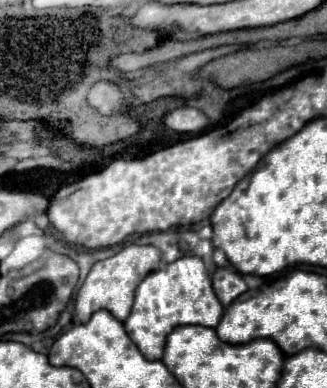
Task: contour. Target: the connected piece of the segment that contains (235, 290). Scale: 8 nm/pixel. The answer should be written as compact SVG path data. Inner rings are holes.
M218 268L212 274L212 286L214 286L214 292L224 308L230 306L230 302L234 298L238 298L240 294L244 294L248 290L246 282L242 280L242 274L238 274L230 268Z

